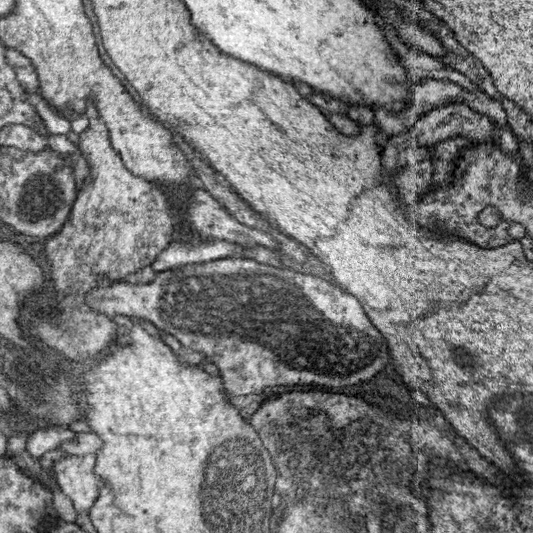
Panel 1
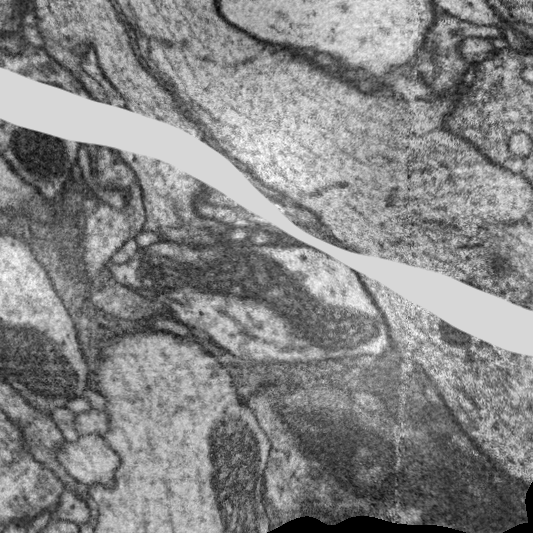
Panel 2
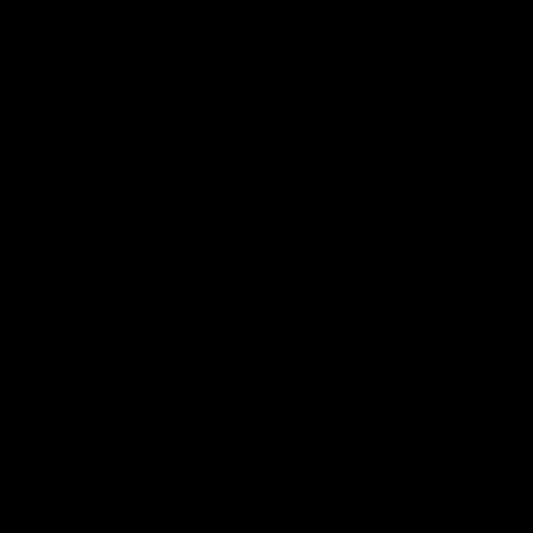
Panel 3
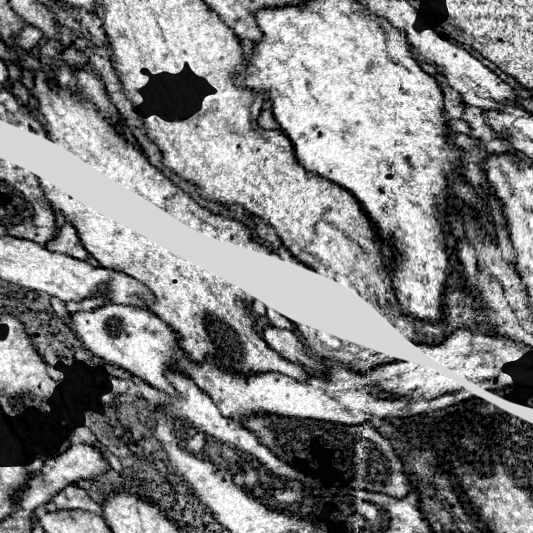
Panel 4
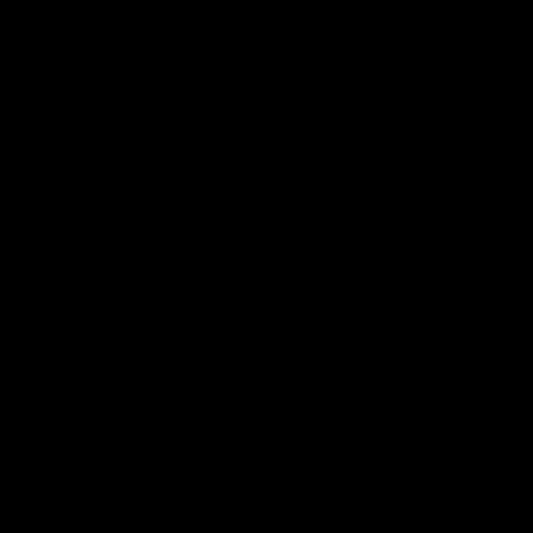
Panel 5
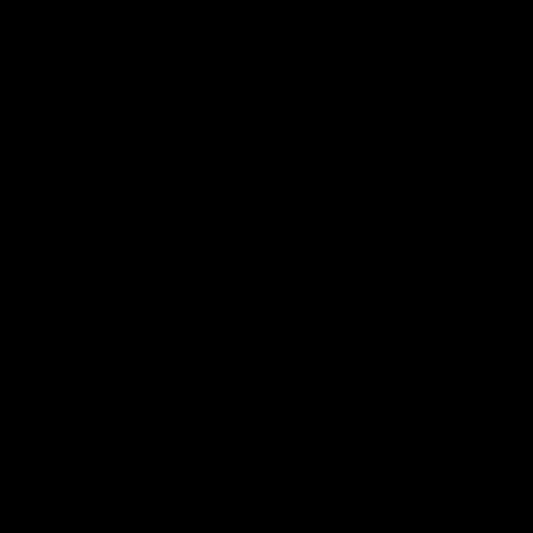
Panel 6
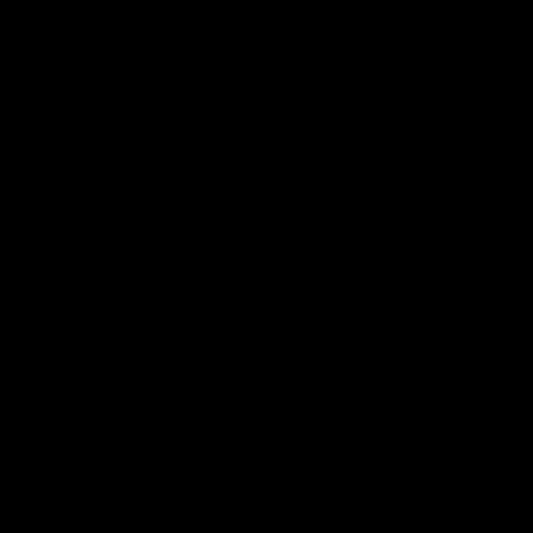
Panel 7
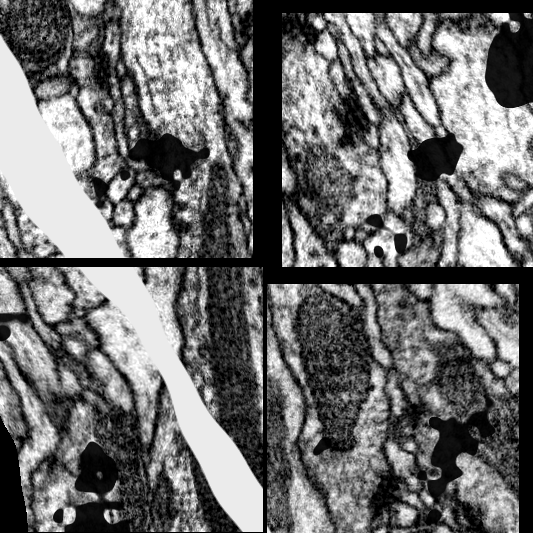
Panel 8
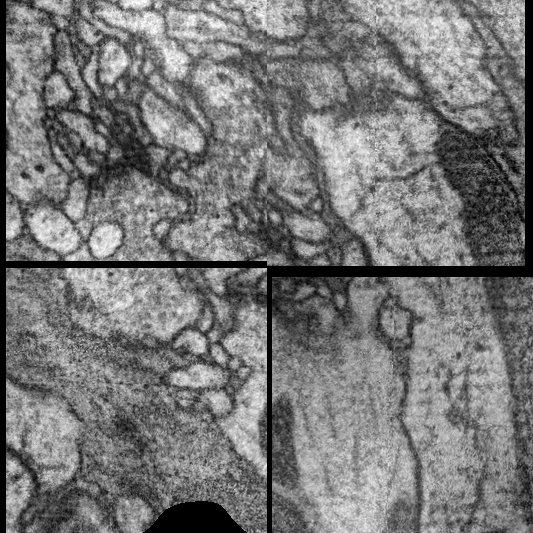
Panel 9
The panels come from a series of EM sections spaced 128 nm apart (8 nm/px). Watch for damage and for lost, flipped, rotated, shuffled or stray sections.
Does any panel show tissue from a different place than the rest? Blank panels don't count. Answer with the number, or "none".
8

